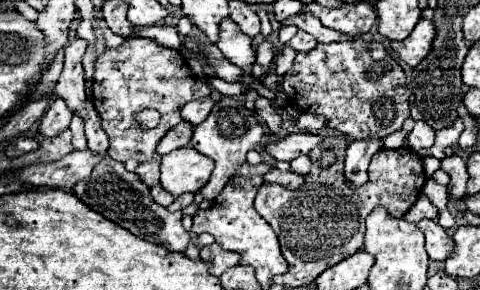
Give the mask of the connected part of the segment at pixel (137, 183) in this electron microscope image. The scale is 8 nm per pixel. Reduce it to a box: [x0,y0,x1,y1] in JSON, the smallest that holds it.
[72,154,190,252]

